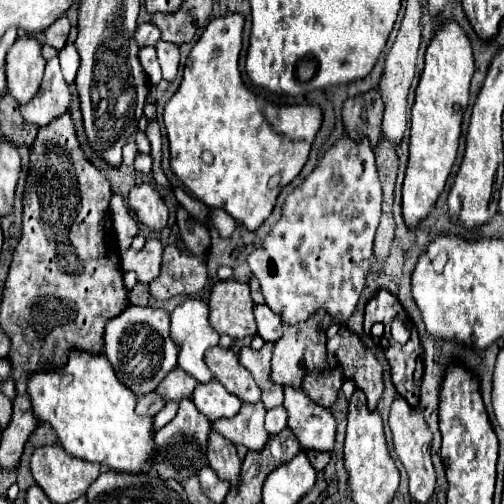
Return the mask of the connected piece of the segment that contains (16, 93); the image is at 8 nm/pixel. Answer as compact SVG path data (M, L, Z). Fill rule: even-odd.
M20 37L6 57L8 93L18 105L26 105L40 89L44 77L44 57L40 43L32 37Z

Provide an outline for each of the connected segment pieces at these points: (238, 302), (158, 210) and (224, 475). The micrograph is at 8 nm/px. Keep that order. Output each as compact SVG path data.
M228 279L218 281L210 293L210 325L220 335L244 339L256 335L256 321L252 315L252 299L246 283Z
M142 183L142 185L132 187L132 191L128 195L128 205L130 205L132 213L136 215L136 219L142 225L146 225L148 229L160 231L166 227L168 209L152 185Z
M214 431L210 435L208 461L210 461L210 467L220 475L222 481L228 481L232 489L238 487L240 471L242 471L242 461L236 455L236 447L232 443L228 443L224 437L216 435Z

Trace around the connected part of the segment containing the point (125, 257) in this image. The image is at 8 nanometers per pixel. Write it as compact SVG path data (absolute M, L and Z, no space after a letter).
M146 241L146 245L140 251L126 249L120 253L120 271L128 273L134 271L138 277L138 283L150 283L160 273L160 261L162 261L162 243L160 241Z

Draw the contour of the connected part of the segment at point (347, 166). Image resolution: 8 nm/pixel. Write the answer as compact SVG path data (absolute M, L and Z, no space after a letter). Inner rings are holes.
M344 135L318 161L314 171L298 185L282 205L282 217L272 227L264 243L248 257L248 265L260 283L266 305L282 315L284 325L308 321L316 311L326 311L332 323L344 325L356 311L356 303L366 287L372 247L382 213L382 185L376 169L376 153L362 137L358 141Z

